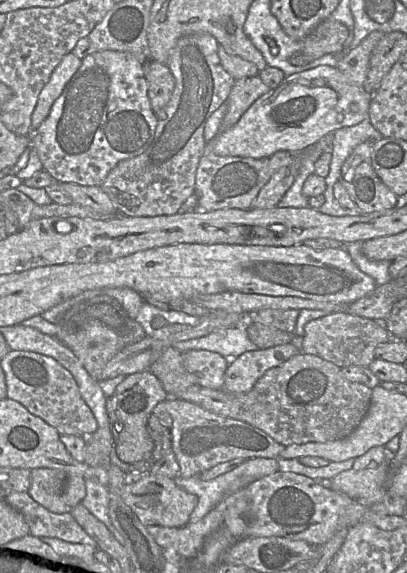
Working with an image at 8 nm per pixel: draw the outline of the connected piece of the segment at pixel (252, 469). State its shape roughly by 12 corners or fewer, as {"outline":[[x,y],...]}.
{"outline":[[252,458],[217,478],[174,478],[199,497],[196,522],[225,497],[279,471],[277,459]]}

